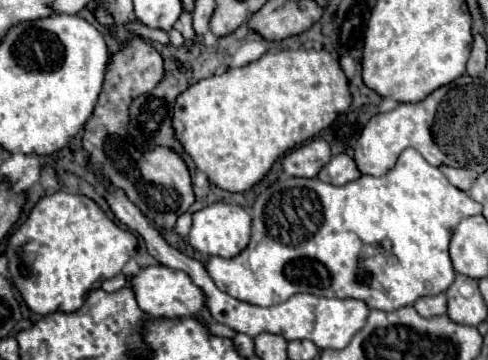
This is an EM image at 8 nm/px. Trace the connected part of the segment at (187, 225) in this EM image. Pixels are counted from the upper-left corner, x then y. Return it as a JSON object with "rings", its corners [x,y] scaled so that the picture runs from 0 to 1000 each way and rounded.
{"rings":[[[379,589],[375,597],[367,597],[359,628],[359,642],[373,658],[381,658],[389,642],[391,625],[393,594],[389,589]]]}

